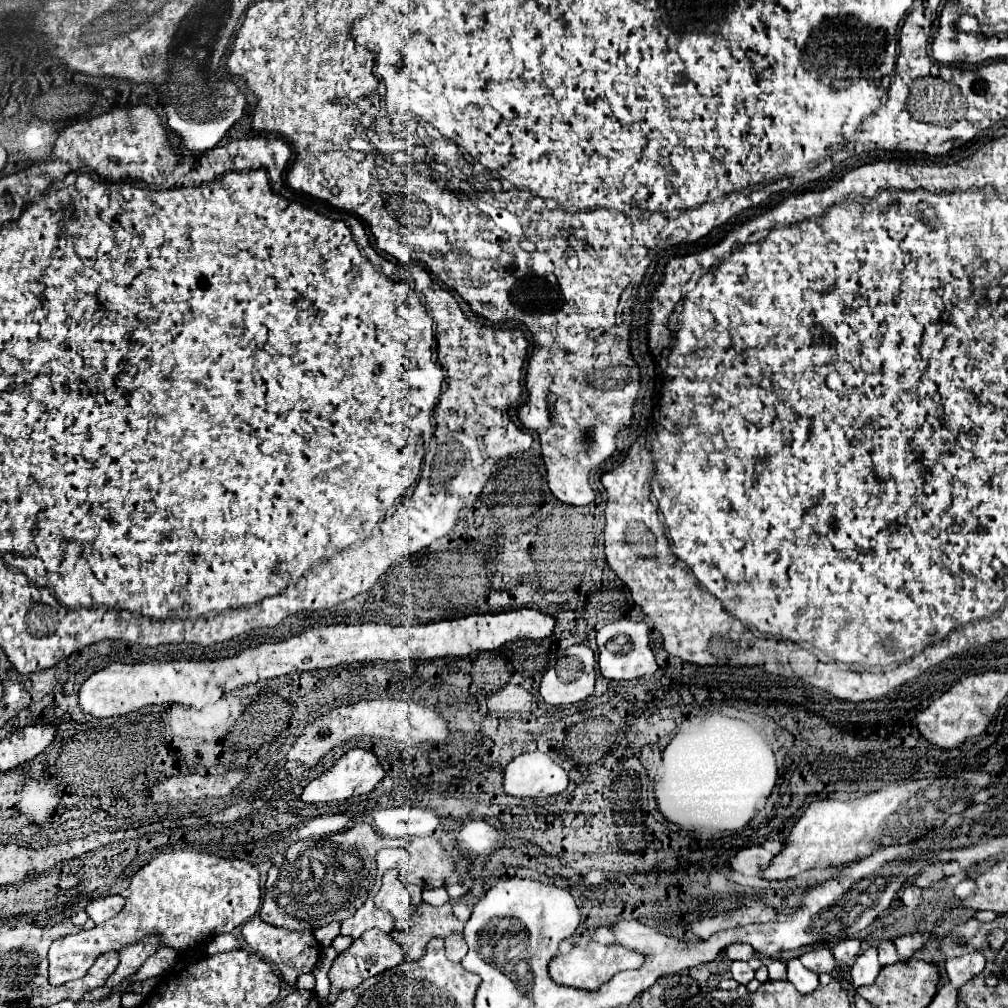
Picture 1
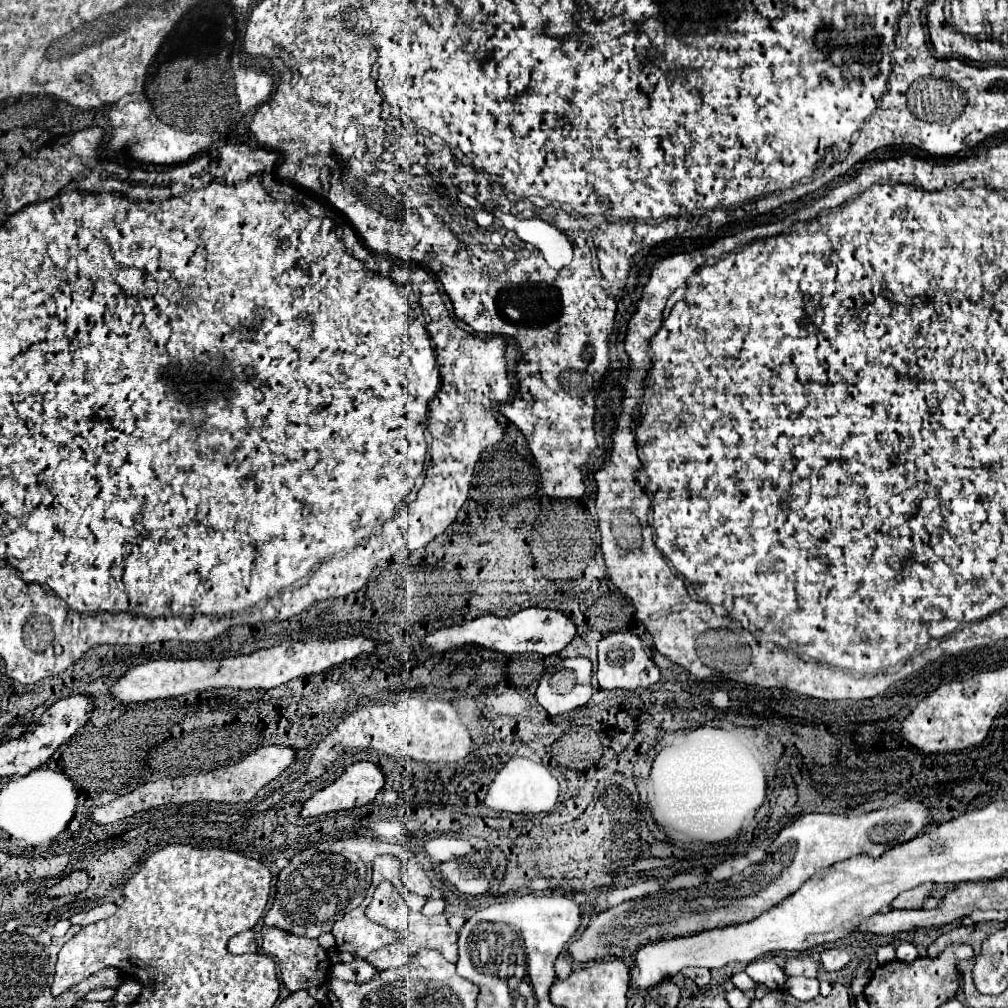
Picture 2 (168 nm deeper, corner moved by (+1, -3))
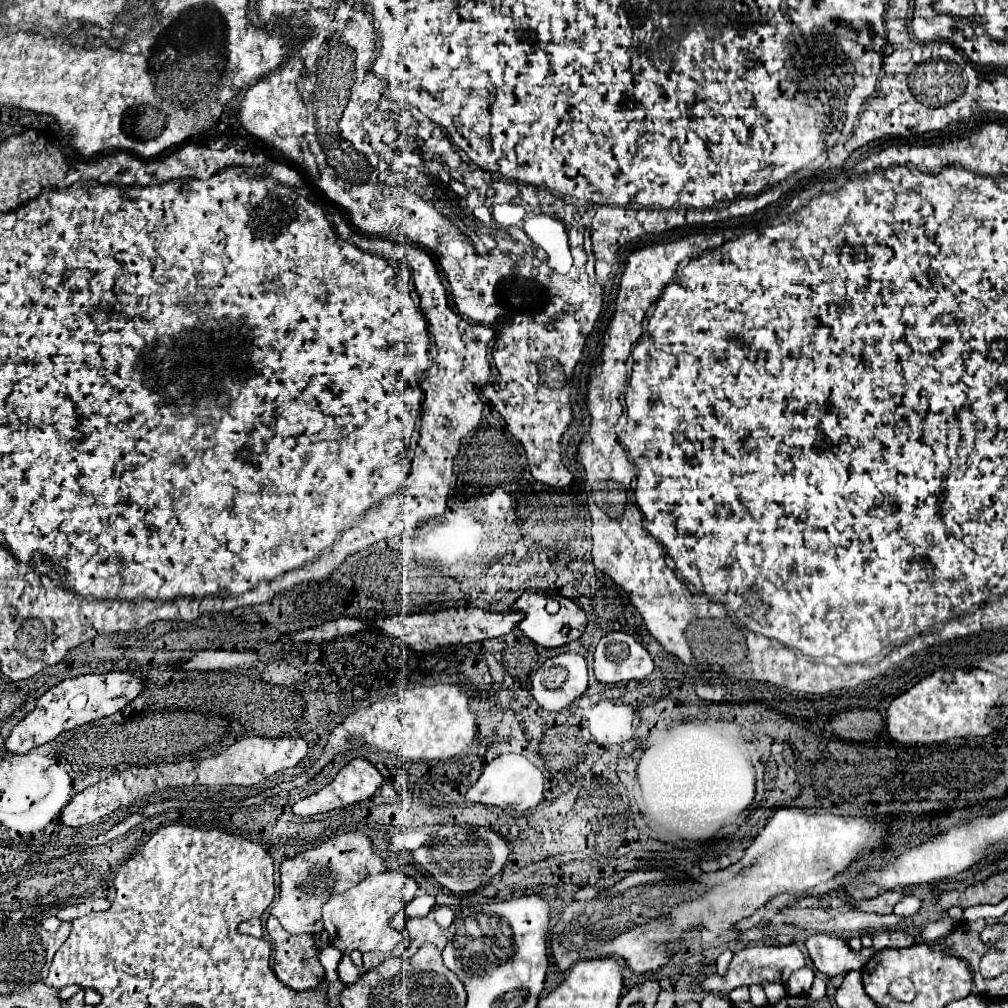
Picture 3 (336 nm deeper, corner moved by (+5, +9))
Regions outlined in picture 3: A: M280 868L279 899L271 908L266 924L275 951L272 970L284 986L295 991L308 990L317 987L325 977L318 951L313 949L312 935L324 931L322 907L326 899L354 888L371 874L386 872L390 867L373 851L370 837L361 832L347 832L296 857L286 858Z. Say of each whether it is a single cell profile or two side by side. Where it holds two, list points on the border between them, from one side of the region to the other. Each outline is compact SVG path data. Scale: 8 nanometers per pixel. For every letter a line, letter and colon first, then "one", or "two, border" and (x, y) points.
A: two, border (271, 915), (289, 932), (293, 934), (308, 932), (311, 935)

